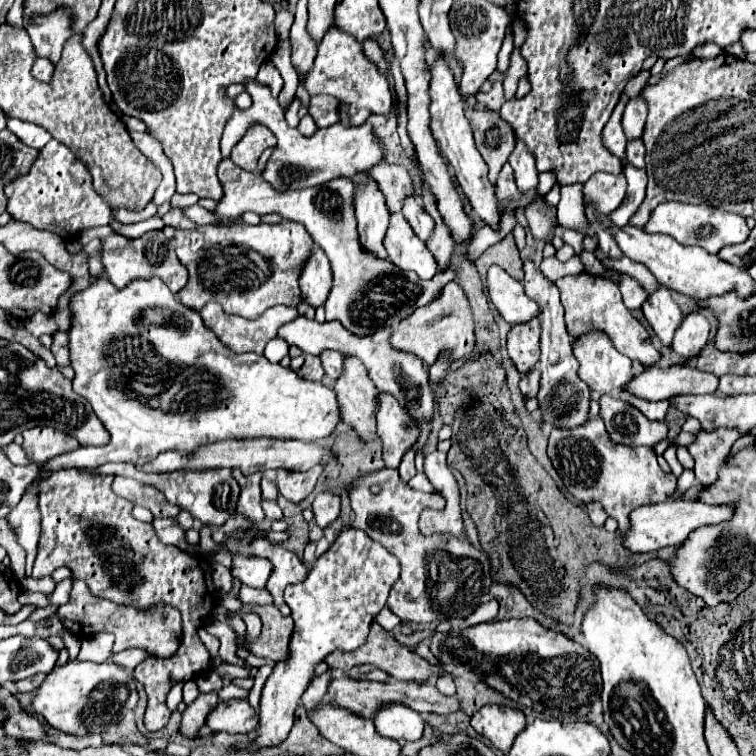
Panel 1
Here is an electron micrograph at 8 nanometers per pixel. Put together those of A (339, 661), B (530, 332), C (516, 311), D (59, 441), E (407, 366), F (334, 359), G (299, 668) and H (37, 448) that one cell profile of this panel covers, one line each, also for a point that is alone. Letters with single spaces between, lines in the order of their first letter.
A
B
C
D H
E
F
G

